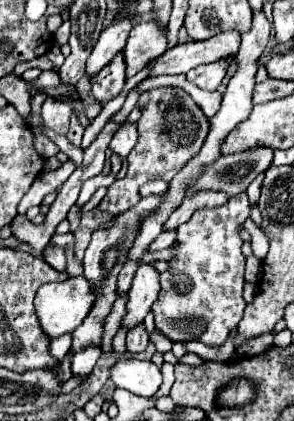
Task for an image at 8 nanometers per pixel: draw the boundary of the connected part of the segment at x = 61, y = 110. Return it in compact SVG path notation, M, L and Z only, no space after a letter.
M47 97L41 109L41 119L47 129L53 129L61 135L67 135L69 131L69 117L71 117L71 107L67 103L55 103L55 99Z

